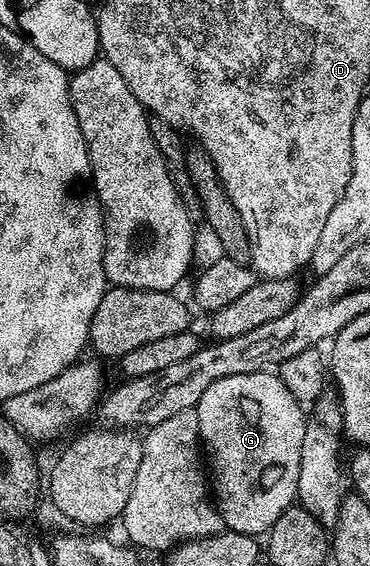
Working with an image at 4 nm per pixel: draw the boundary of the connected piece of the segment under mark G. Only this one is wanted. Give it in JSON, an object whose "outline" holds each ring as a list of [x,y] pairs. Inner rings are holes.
{"outline":[[[261,371],[258,373],[247,373],[246,375],[230,375],[226,379],[218,379],[218,383],[210,383],[202,395],[202,399],[196,404],[195,410],[198,415],[198,429],[200,431],[200,440],[203,448],[206,450],[206,457],[212,460],[212,469],[210,465],[210,485],[214,490],[214,504],[220,510],[220,520],[228,529],[233,529],[239,533],[250,533],[253,535],[267,534],[280,516],[288,509],[293,508],[297,500],[296,488],[298,487],[299,477],[299,459],[302,452],[302,439],[306,418],[304,419],[305,406],[286,391],[286,383],[272,371]]]}

